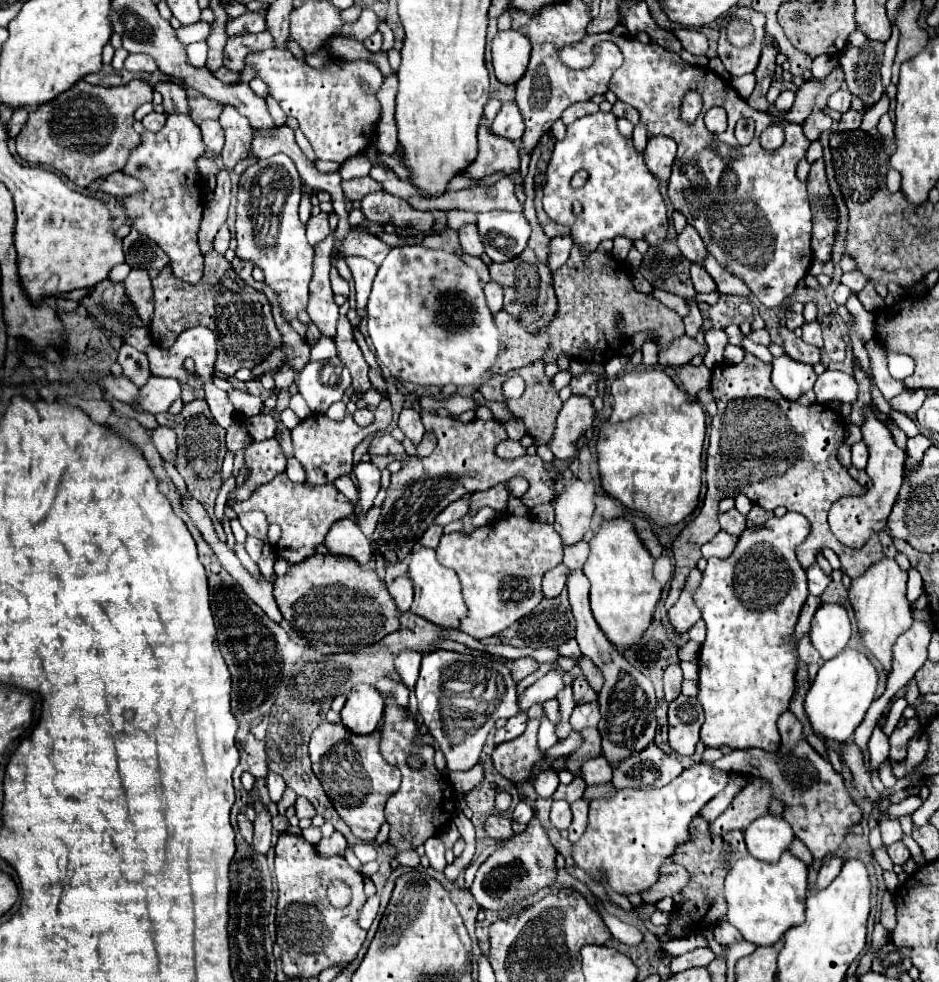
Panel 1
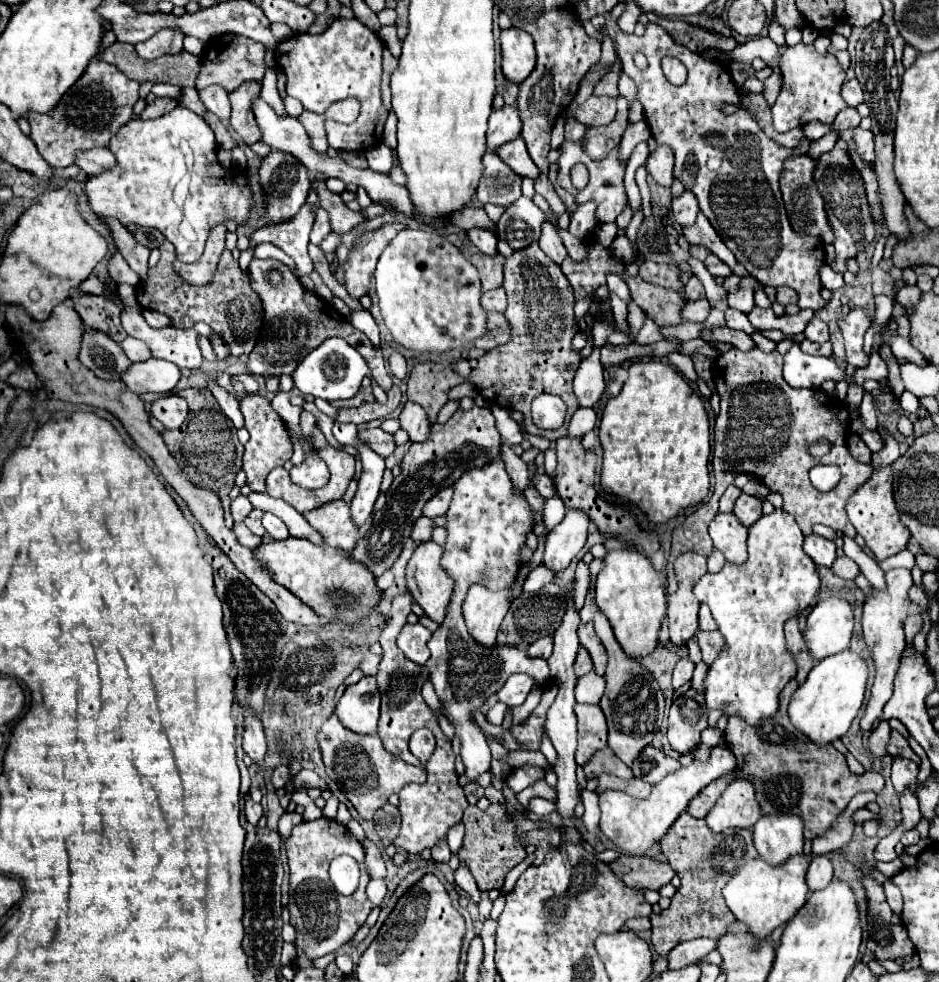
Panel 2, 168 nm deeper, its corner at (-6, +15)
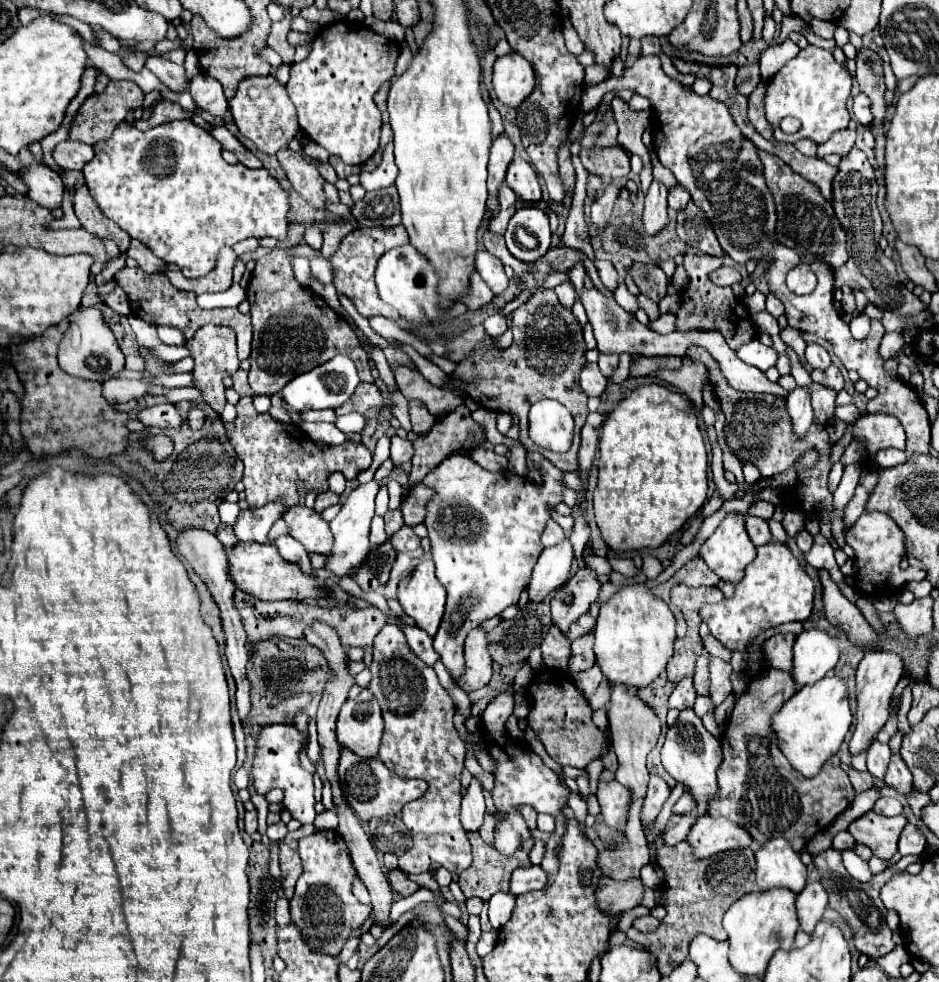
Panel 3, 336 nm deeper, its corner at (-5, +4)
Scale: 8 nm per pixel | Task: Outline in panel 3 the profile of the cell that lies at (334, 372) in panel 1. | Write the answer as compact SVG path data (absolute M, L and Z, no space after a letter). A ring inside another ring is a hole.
M336 355L334 359L330 359L330 363L322 363L322 365L314 367L314 371L302 373L296 379L292 379L282 389L282 397L296 411L304 411L304 409L336 409L336 407L344 405L354 395L358 383L360 383L360 379L358 379L358 369L354 367L354 361L346 359L346 355ZM312 405L330 405L330 407L312 407Z

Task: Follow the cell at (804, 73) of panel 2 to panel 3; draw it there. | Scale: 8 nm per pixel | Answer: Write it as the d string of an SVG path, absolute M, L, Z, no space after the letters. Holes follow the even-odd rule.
M808 45L768 81L764 103L766 103L766 119L774 125L774 139L790 143L796 143L798 139L812 139L818 145L826 143L834 131L844 129L850 123L850 113L846 109L850 89L852 77L840 63L834 61L832 53ZM784 117L800 119L802 123L800 131L796 131L794 135L786 135L784 131L780 131L778 123Z

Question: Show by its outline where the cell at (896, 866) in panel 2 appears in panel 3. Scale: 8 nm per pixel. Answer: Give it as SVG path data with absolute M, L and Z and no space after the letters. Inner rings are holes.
M828 849L824 853L818 853L814 855L814 865L818 867L820 871L820 881L830 897L830 907L836 909L848 923L850 927L854 929L854 941L856 941L856 949L860 953L864 953L870 961L876 961L880 957L884 957L886 953L894 951L896 949L896 943L892 941L892 931L888 929L886 925L886 907L884 903L880 901L880 887L890 879L894 877L896 873L906 870L910 863L921 862L922 859L917 855L903 856L896 865L888 867L886 871L878 873L872 877L872 881L868 883L858 883L854 879L850 879L850 875L846 873L844 865L842 865L842 855L836 851L836 849Z

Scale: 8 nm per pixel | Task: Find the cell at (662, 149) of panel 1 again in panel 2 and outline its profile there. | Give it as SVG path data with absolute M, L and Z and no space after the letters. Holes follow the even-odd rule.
M659 144L657 150L649 156L647 172L659 186L671 188L671 182L673 182L673 156L671 156L671 150L667 146Z

